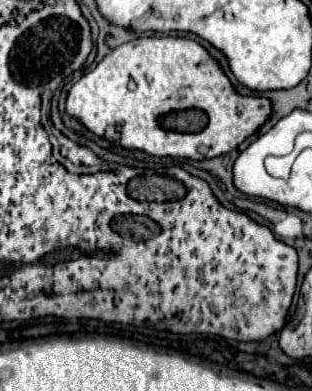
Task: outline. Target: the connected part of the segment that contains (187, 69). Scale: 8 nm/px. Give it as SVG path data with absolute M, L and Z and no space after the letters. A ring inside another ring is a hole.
M141 36L127 44L121 44L117 50L109 52L93 70L83 74L79 82L75 82L67 94L65 112L79 120L87 130L97 136L103 136L109 126L115 128L115 136L109 140L111 144L121 144L127 150L143 150L149 156L171 156L171 158L191 158L191 160L207 160L237 148L247 136L259 130L263 122L271 114L271 102L267 98L251 98L239 96L229 78L223 74L221 66L209 56L205 48L201 48L195 40L189 38L173 38L173 36ZM199 108L207 114L209 122L201 132L179 134L159 126L159 118L163 118L171 110L187 110Z

